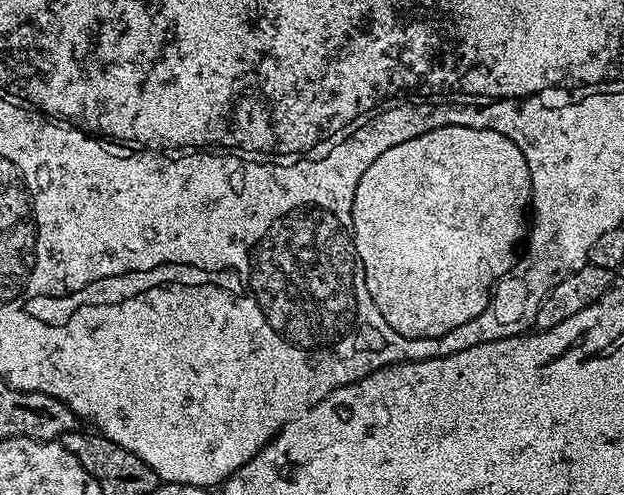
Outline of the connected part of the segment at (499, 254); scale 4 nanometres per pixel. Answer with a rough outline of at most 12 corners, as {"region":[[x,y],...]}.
{"region":[[444,126],[384,150],[354,249],[396,334],[472,322],[514,267],[520,146]]}

